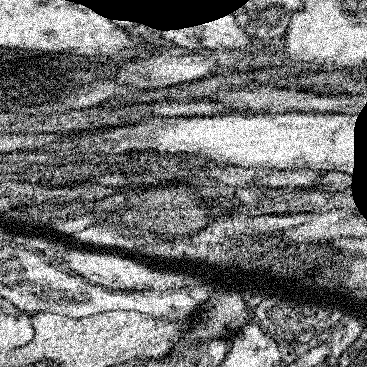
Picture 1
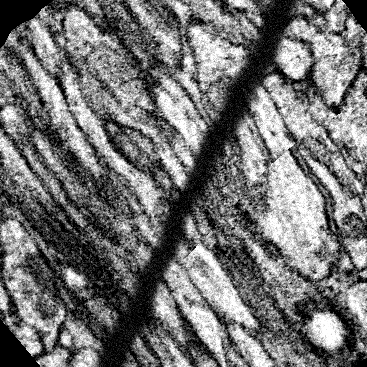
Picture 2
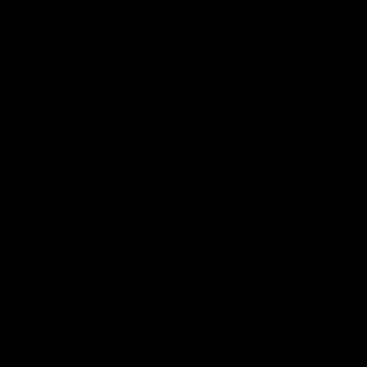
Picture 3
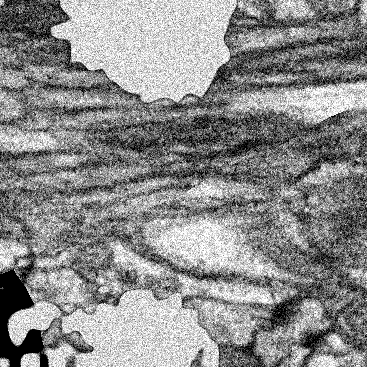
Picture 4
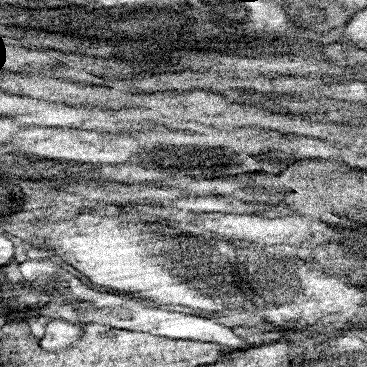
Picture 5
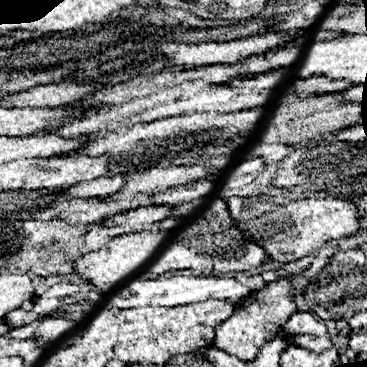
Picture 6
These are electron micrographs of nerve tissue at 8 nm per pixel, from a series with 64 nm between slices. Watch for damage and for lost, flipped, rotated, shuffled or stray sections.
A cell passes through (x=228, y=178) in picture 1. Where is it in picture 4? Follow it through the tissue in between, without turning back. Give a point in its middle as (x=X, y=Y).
(x=354, y=123)

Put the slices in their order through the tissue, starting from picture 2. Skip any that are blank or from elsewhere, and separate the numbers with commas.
2, 5, 6, 4, 1

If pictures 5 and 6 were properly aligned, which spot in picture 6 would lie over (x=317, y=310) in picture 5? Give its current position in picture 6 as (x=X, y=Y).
(x=308, y=233)

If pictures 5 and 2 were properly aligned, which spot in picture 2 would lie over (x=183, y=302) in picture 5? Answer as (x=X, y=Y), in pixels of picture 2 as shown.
(x=248, y=131)

